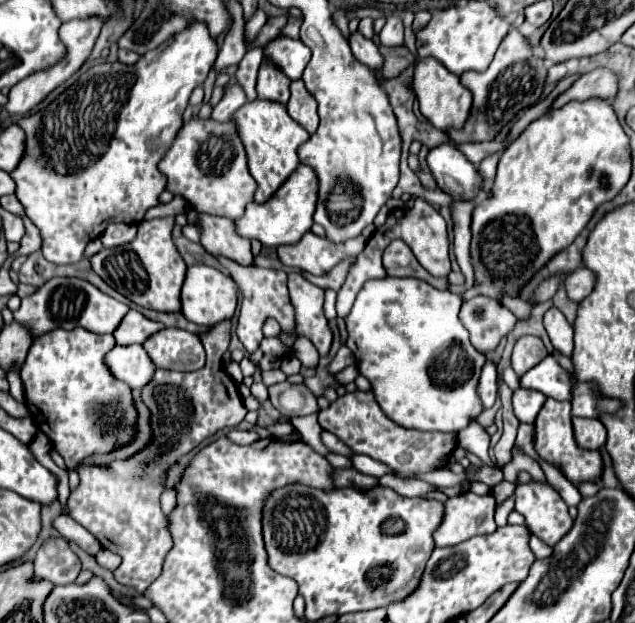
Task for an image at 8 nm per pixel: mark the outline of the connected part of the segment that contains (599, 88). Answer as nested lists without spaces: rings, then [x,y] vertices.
[[[596,69],[596,71],[590,71],[586,75],[580,75],[580,79],[576,79],[570,89],[560,93],[552,101],[552,105],[548,107],[546,113],[566,105],[568,101],[586,101],[586,99],[592,99],[592,97],[610,99],[618,89],[616,81],[618,81],[616,75],[612,71],[606,71],[606,69]]]

